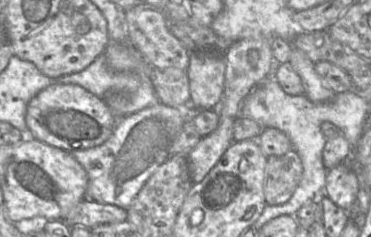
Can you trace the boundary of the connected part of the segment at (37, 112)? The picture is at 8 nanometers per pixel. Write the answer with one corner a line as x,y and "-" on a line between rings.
53,84
40,91
28,103
25,121
29,137
68,152
101,145
116,127
104,101
75,84

